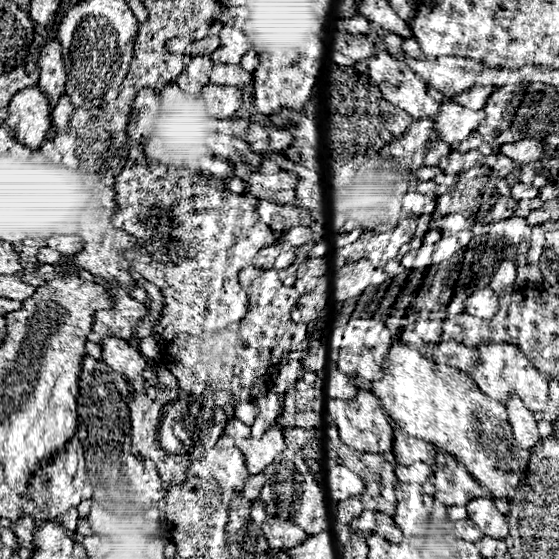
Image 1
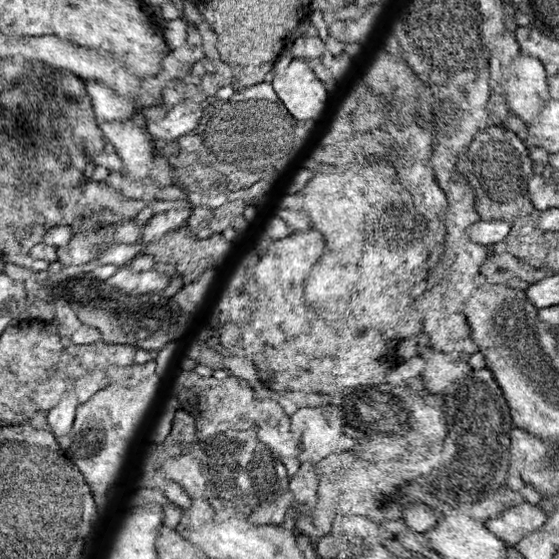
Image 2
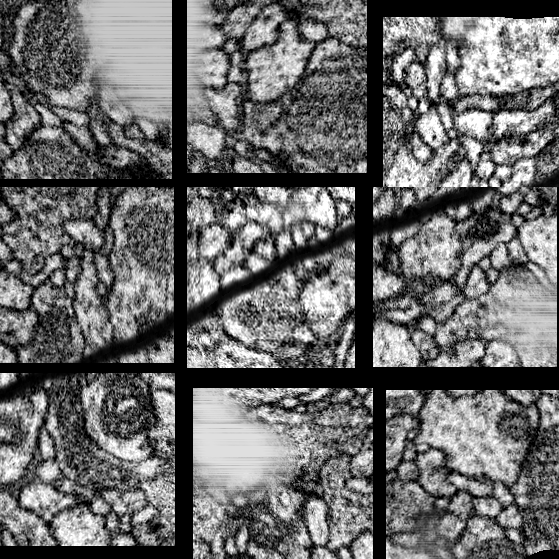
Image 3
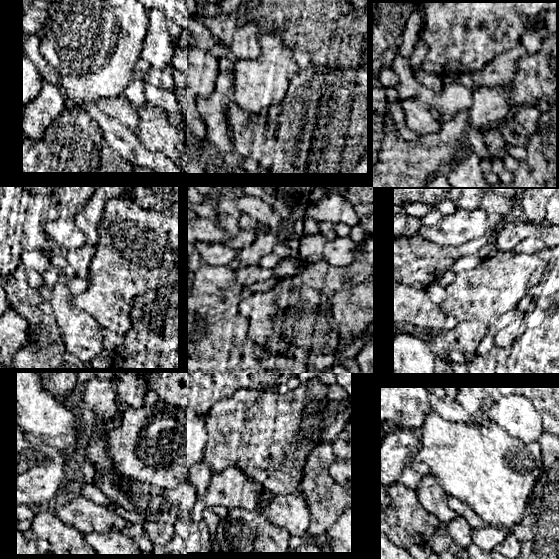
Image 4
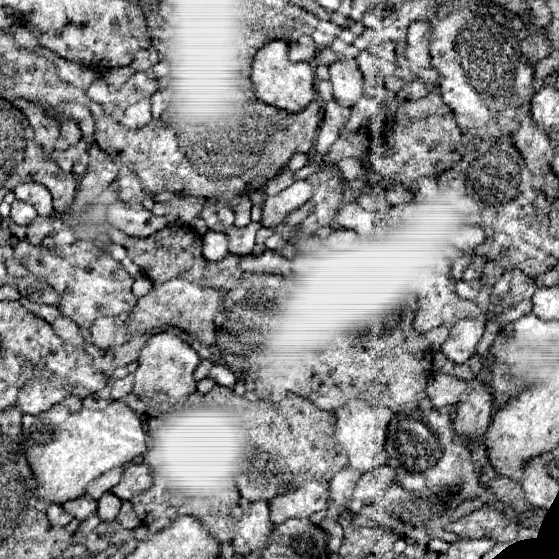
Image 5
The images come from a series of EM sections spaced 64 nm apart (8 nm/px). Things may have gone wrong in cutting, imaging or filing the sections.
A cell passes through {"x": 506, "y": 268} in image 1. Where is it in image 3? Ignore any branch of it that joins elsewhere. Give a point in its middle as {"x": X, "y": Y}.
{"x": 478, "y": 284}

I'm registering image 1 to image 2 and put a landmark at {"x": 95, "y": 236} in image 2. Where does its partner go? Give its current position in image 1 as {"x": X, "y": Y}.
{"x": 482, "y": 198}

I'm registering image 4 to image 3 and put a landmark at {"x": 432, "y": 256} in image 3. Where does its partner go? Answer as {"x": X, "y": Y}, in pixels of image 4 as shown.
{"x": 482, "y": 289}

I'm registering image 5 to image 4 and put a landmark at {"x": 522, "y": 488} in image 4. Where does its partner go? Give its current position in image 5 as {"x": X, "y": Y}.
{"x": 45, "y": 459}

